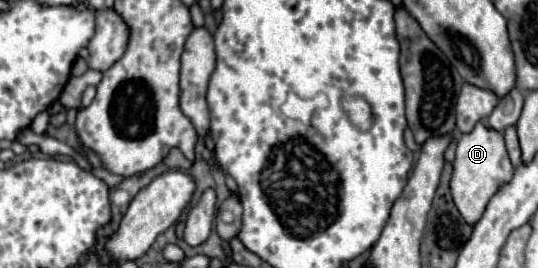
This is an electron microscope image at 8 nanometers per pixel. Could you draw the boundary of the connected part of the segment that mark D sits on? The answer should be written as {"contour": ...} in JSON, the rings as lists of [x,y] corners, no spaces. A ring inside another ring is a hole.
{"contour":[[[478,122],[472,128],[472,132],[462,134],[458,138],[450,190],[452,190],[454,204],[458,206],[460,214],[466,218],[466,222],[470,222],[470,224],[478,222],[478,218],[484,214],[492,194],[496,194],[498,188],[512,178],[512,174],[514,174],[514,166],[508,158],[508,150],[504,146],[502,132],[490,130],[484,122]]]}

